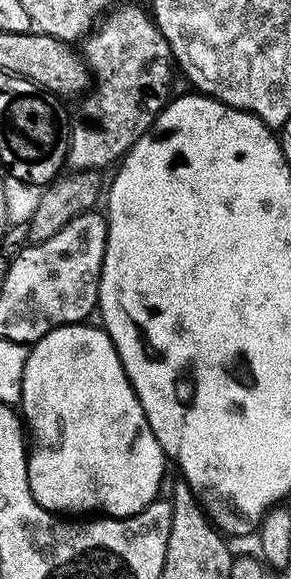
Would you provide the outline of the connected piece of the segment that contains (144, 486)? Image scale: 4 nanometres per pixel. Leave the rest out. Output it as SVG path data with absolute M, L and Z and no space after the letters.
M82 322L79 324L64 324L59 326L55 330L51 330L43 338L39 338L36 344L32 345L29 349L29 357L27 358L27 366L23 370L23 386L21 400L19 403L19 412L23 417L24 423L27 425L27 436L31 441L31 447L28 449L28 465L29 465L29 484L27 492L33 497L39 507L45 508L47 511L56 514L67 514L63 512L89 512L85 514L101 514L104 513L106 517L123 517L123 516L134 516L139 514L146 508L147 505L152 504L154 500L158 499L159 493L157 492L161 488L161 479L165 476L165 464L167 465L167 457L165 451L159 446L159 442L155 438L155 434L151 430L151 426L147 422L147 418L143 414L143 406L139 402L139 398L135 394L135 390L131 386L131 382L127 378L127 374L123 370L123 362L119 362L119 354L115 350L115 346L111 342L111 338L105 333L104 327L96 326L92 328L92 323Z

